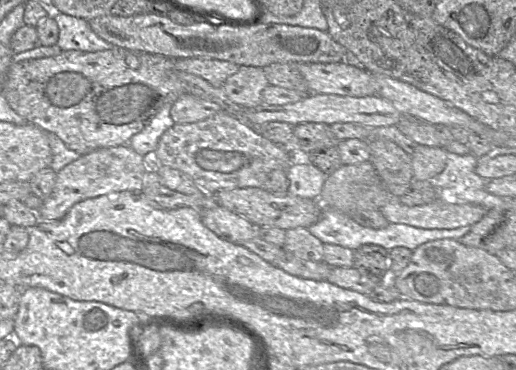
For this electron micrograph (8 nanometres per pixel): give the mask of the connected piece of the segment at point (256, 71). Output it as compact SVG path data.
M241 66L230 76L223 89L235 104L243 108L254 108L262 103L262 92L269 86L264 70L256 66Z

